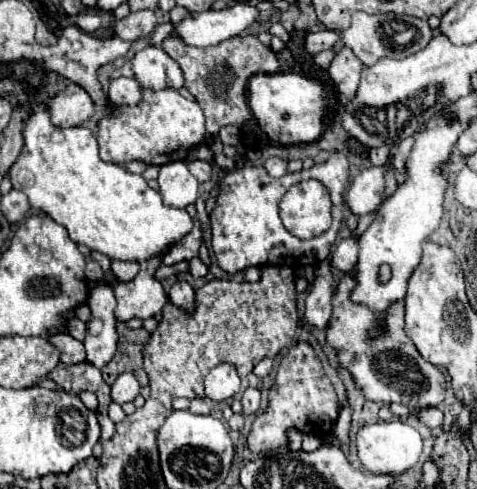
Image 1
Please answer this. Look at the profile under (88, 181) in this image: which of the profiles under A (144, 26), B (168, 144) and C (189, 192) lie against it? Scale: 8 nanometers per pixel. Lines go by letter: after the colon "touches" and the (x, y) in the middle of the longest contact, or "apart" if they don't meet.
A: apart
B: touches (99, 154)
C: touches (165, 204)

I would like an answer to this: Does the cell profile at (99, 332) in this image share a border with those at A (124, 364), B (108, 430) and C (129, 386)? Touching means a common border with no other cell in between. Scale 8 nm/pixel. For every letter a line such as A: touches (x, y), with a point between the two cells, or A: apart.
A: touches (106, 363)
B: apart
C: apart

